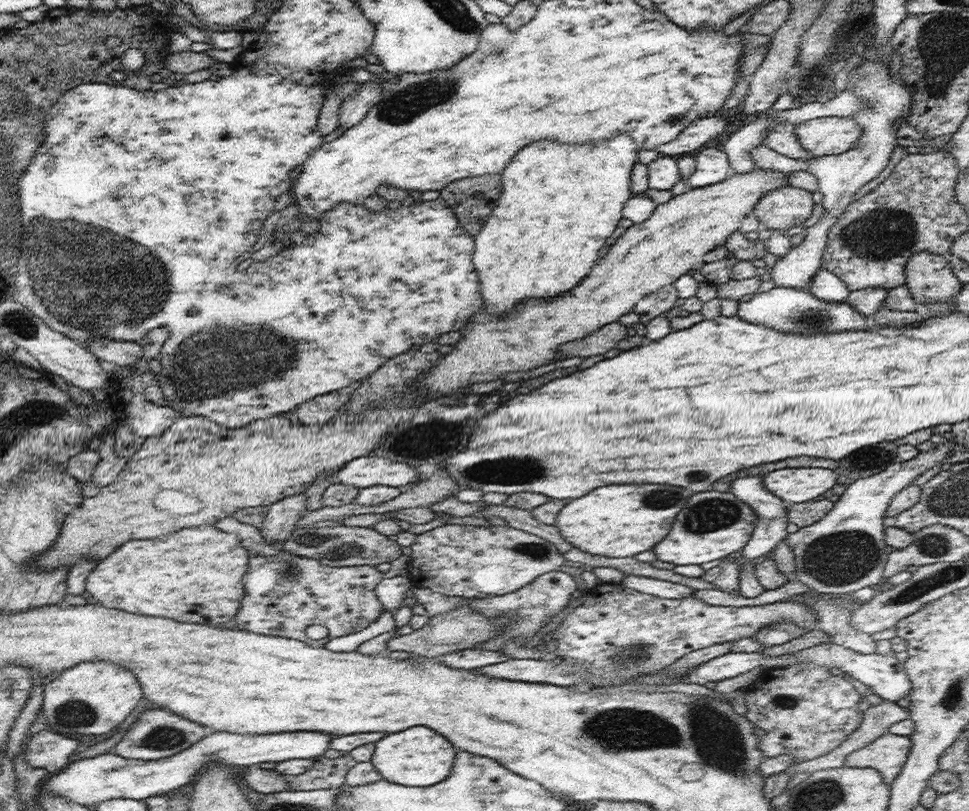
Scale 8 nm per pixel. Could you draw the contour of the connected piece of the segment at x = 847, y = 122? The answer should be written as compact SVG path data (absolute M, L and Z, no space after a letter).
M826 116L797 125L795 133L804 150L821 157L852 149L862 136L862 128L851 116Z

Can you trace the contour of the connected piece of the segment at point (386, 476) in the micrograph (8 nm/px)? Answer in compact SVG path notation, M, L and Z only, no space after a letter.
M362 456L344 464L337 472L334 481L358 489L374 485L400 487L404 489L416 481L417 468L410 464L391 460L387 457Z

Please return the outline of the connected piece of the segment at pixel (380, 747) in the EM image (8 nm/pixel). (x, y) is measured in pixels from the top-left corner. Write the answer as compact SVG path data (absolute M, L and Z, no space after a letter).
M414 726L404 732L388 734L376 742L375 748L371 760L376 770L382 774L382 779L413 787L431 787L442 782L450 774L456 756L454 746L442 734L426 726Z

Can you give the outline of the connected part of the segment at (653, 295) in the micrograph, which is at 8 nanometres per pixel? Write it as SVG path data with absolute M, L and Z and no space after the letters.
M674 285L662 286L641 298L634 305L633 311L638 314L639 322L645 325L657 316L665 315L670 309L675 310L678 298L679 294Z

